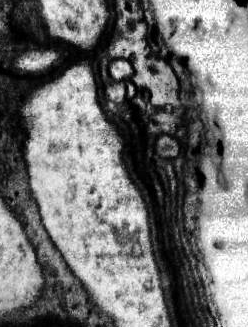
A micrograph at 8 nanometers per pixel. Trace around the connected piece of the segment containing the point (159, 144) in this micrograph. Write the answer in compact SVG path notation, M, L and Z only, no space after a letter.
M162 134L155 141L155 153L165 159L176 158L182 150L181 143L171 135Z

